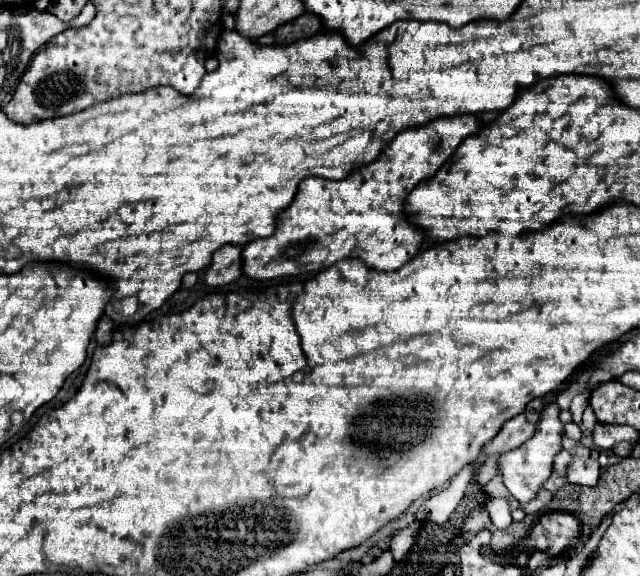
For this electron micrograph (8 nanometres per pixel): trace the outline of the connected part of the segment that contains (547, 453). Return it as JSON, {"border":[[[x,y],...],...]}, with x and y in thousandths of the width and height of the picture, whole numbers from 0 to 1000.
{"border":[[[858,700],[848,710],[845,731],[839,734],[839,745],[836,745],[836,755],[827,766],[820,766],[808,780],[798,780],[798,783],[773,793],[777,797],[777,818],[783,821],[789,845],[795,849],[795,856],[811,873],[830,870],[864,818],[864,797],[877,783],[877,759],[880,759],[880,734],[873,731],[873,714],[877,710],[870,700]]]}

